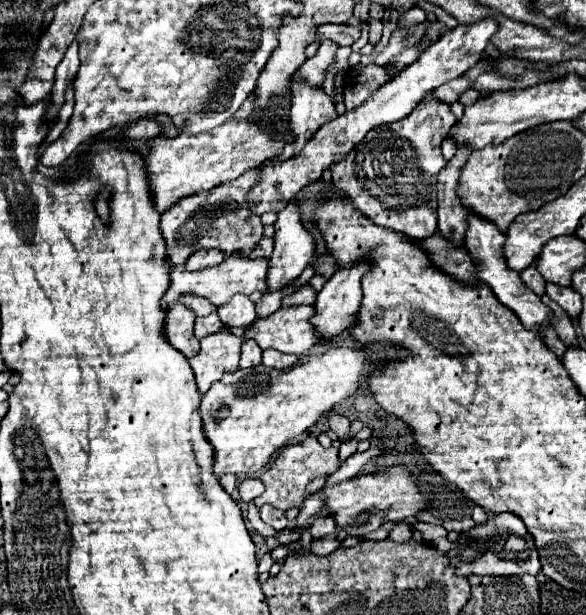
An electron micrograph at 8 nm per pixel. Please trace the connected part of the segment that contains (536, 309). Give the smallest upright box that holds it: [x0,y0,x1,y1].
[466,212,550,328]

